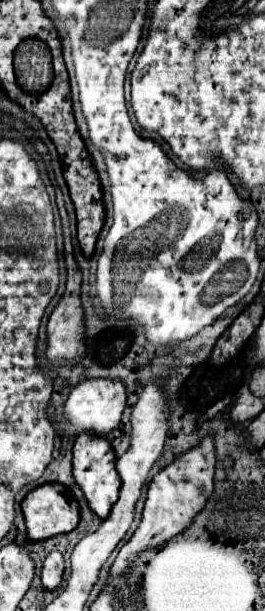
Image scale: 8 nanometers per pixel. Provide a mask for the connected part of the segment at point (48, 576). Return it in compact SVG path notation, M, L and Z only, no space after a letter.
M52 551L42 567L42 585L46 589L56 589L62 583L62 575L64 575L64 557L60 551Z

